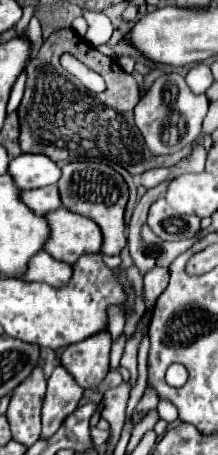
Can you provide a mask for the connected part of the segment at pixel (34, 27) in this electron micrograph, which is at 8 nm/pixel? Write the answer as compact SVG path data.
M33 16L31 21L29 22L27 31L25 33L29 41L31 41L32 45L32 51L31 55L29 56L29 59L32 59L37 55L39 49L41 48L41 45L43 44L43 38L42 38L42 31L41 31L41 24L39 23L39 20Z

